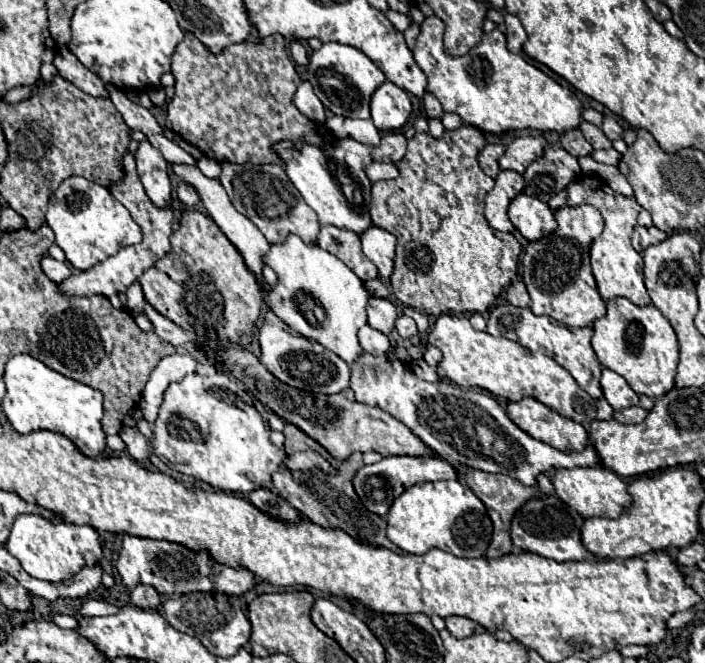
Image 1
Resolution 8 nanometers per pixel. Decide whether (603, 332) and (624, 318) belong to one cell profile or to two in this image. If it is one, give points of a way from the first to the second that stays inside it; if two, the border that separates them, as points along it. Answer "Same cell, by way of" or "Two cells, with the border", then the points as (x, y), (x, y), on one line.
Same cell, by way of (614, 330)

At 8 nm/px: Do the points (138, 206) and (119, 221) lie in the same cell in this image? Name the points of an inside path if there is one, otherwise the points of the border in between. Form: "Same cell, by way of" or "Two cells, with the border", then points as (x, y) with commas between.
Two cells, with the border (91, 268), (114, 256), (120, 249), (139, 244), (143, 239), (140, 226), (133, 220), (129, 210), (121, 202), (116, 201), (110, 189)

